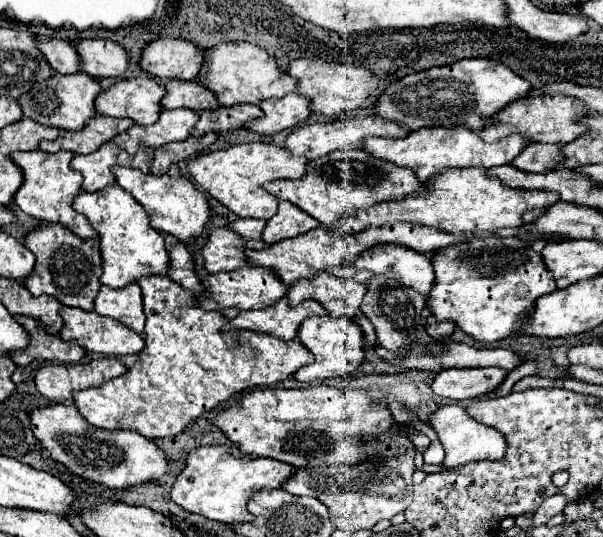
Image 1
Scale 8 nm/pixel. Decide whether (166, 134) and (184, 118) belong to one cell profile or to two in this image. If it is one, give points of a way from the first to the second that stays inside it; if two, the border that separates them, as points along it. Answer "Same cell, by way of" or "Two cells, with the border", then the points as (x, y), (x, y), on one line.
Same cell, by way of (178, 127)

